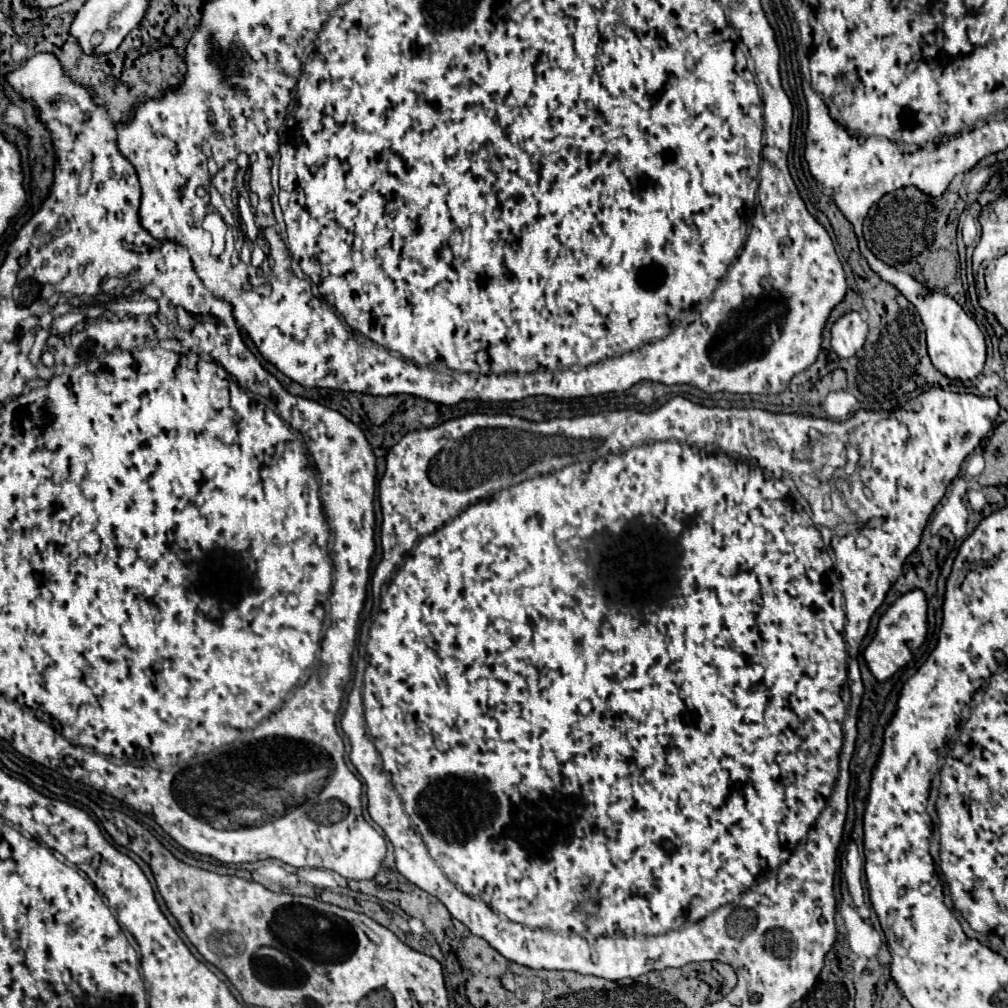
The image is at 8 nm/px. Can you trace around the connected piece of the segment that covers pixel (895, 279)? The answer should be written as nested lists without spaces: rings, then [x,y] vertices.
[[[861,242],[861,250],[863,250],[863,256],[867,258],[869,266],[885,282],[891,282],[893,286],[897,286],[903,292],[903,296],[917,308],[917,312],[925,324],[927,348],[929,348],[929,358],[931,358],[933,366],[939,372],[943,372],[947,378],[957,378],[957,380],[975,378],[985,364],[985,336],[983,336],[981,328],[977,326],[977,322],[947,292],[931,290],[925,284],[921,284],[919,280],[915,280],[913,276],[907,276],[907,272],[899,272],[897,268],[891,268],[889,264],[875,260],[873,254],[869,252],[869,248],[863,246],[863,242]]]

